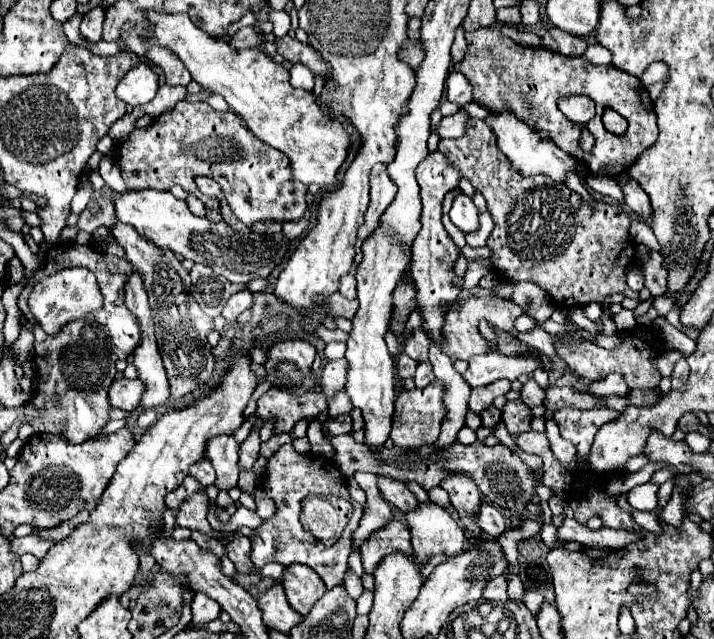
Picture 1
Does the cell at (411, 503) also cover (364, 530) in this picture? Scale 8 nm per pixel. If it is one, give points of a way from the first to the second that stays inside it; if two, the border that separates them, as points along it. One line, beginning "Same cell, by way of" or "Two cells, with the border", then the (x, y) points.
Two cells, with the border (378, 476), (379, 491), (381, 491), (383, 499), (390, 503), (390, 506), (392, 506), (393, 511), (395, 512)

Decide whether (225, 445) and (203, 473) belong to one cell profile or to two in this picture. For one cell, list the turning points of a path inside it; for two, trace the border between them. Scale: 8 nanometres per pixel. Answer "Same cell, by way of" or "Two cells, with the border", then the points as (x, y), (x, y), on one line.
Two cells, with the border (205, 458), (210, 459), (210, 464), (213, 464), (214, 472), (216, 472), (216, 481), (214, 487)

